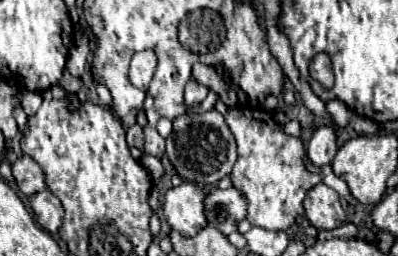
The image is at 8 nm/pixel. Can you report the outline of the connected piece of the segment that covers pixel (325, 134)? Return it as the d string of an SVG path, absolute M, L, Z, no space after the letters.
M322 125L314 129L310 141L308 141L308 159L322 167L328 165L338 151L338 139L336 139L336 129L334 125Z

